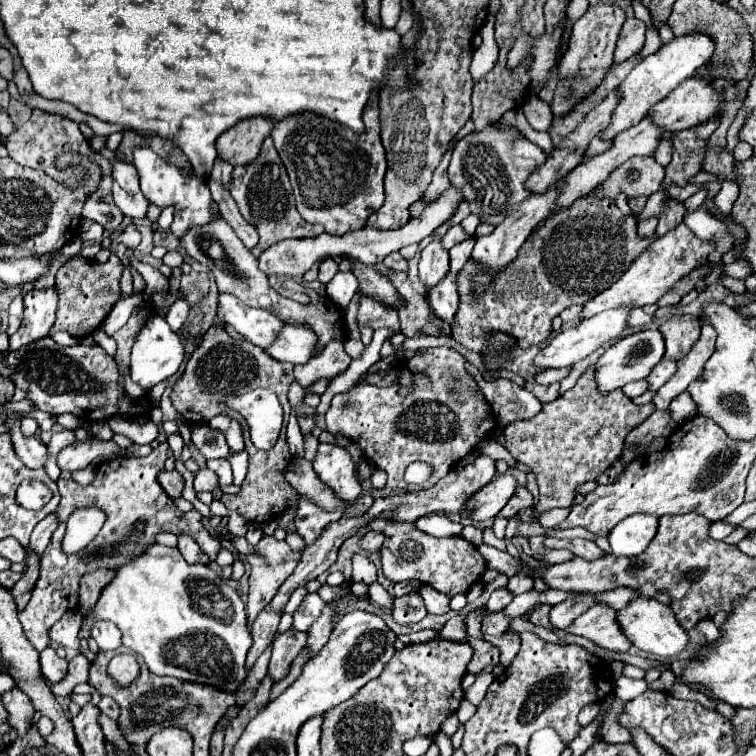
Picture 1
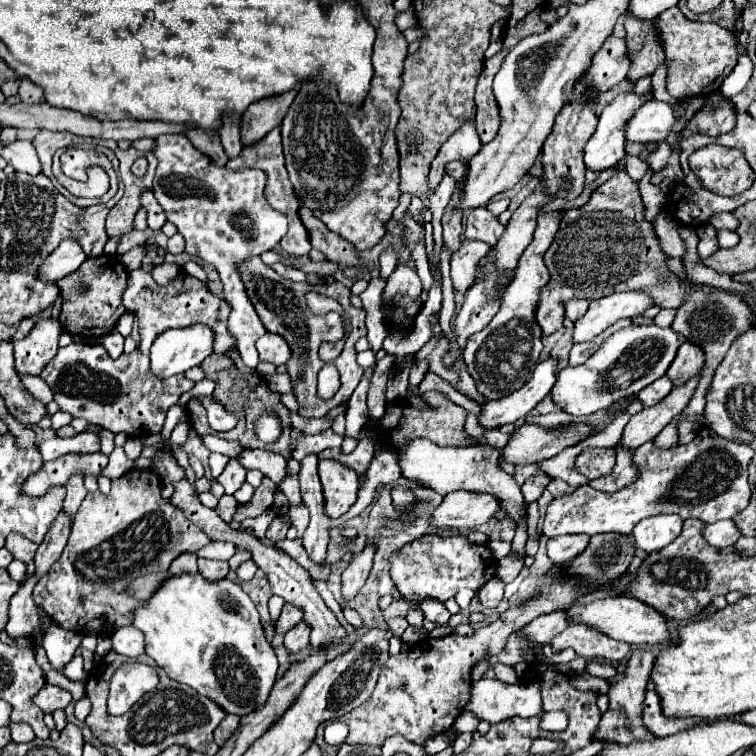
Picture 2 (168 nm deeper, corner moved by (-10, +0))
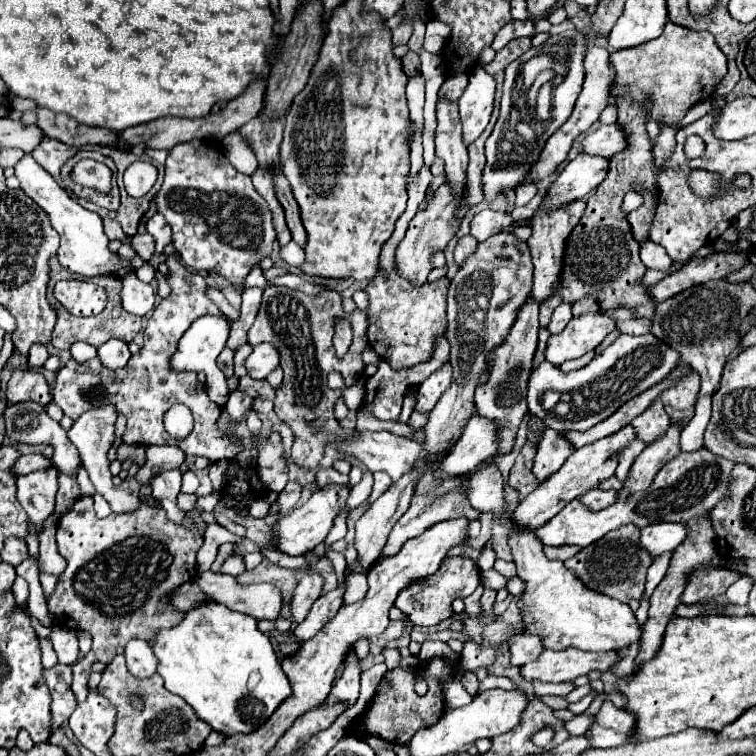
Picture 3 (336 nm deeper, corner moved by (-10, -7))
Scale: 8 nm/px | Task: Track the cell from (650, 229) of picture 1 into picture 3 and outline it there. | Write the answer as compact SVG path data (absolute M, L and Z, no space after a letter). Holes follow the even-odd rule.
M713 253L707 257L689 259L679 271L661 279L655 287L651 287L651 297L655 301L665 301L693 285L707 283L711 279L727 279L729 273L739 271L745 263L749 263L751 253Z

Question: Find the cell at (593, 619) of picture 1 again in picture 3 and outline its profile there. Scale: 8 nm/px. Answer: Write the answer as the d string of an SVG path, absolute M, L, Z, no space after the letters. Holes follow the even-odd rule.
M547 649L539 655L537 661L523 665L523 675L527 679L563 683L587 675L593 669L609 671L613 665L617 665L617 661L619 661L617 651L589 653L581 649L561 649L561 651Z

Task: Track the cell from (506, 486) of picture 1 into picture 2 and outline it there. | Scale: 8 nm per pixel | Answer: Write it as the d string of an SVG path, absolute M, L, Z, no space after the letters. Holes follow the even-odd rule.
M455 492L443 498L441 506L435 508L431 516L431 528L439 530L473 530L485 524L499 510L499 502L495 498L487 498L485 494L463 494Z

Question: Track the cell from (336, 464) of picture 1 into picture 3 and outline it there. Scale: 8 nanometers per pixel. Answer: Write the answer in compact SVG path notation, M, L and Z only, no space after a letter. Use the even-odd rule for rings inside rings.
M353 465L353 467L351 467L351 473L349 473L349 485L325 485L325 487L317 489L305 505L301 505L299 509L291 511L291 513L285 515L285 517L281 517L279 523L277 523L275 529L273 529L273 535L277 537L277 549L281 549L281 551L285 551L285 553L289 553L289 555L303 555L303 553L307 553L309 549L313 549L315 545L323 543L325 537L327 537L327 533L329 533L331 527L333 527L335 517L337 517L337 515L345 509L345 505L347 505L349 489L351 489L353 485L357 485L357 483L361 481L361 477L363 477L361 469L359 469L357 465Z

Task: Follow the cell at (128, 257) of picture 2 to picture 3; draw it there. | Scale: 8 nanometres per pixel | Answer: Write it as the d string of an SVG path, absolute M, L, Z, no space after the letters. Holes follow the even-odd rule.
M145 232L132 237L131 246L135 252L146 262L155 255L155 242L153 237Z

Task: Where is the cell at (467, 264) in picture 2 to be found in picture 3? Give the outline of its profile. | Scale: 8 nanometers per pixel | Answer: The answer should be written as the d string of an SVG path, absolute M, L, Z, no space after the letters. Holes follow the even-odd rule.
M465 235L457 241L457 247L455 247L455 261L457 265L463 265L465 257L475 253L475 247L477 247L477 241L471 237L471 235Z

